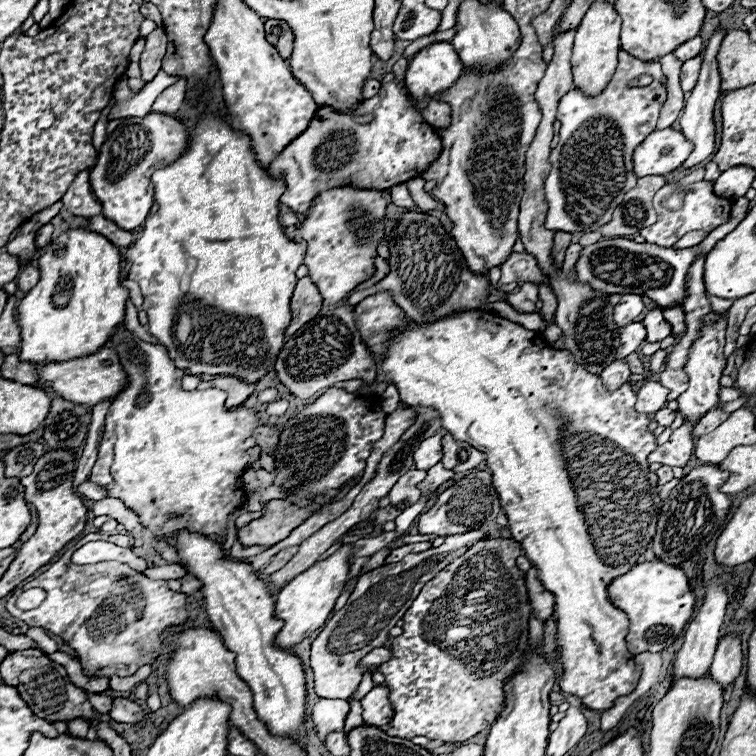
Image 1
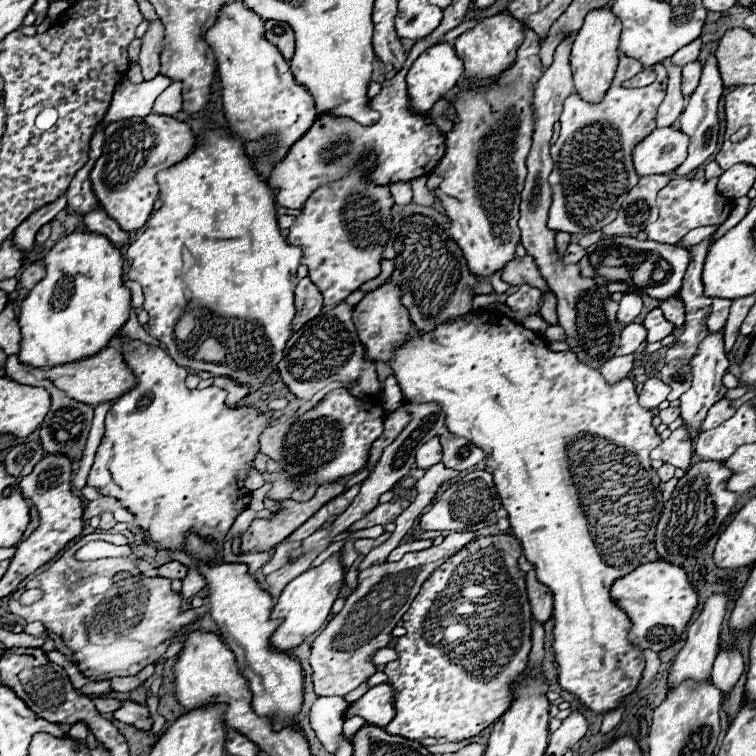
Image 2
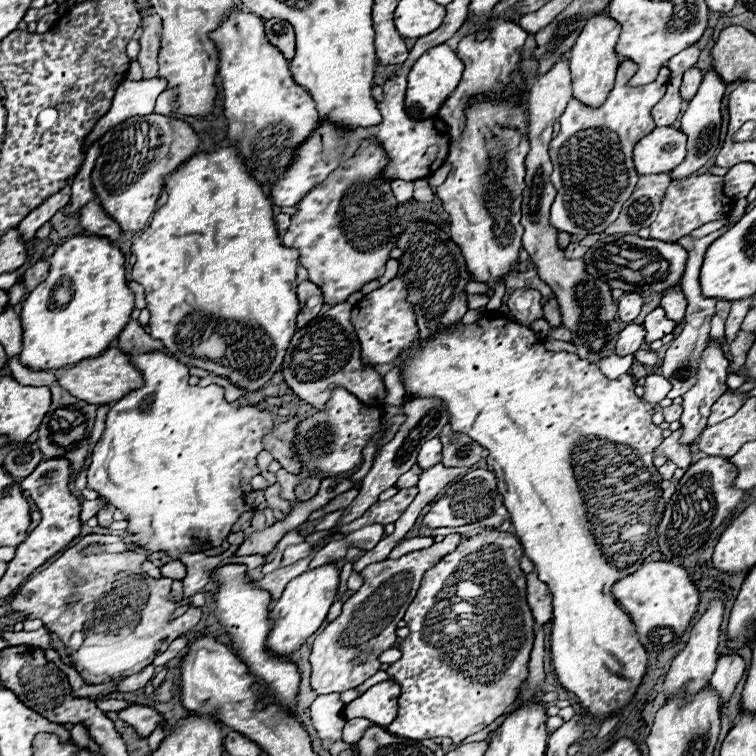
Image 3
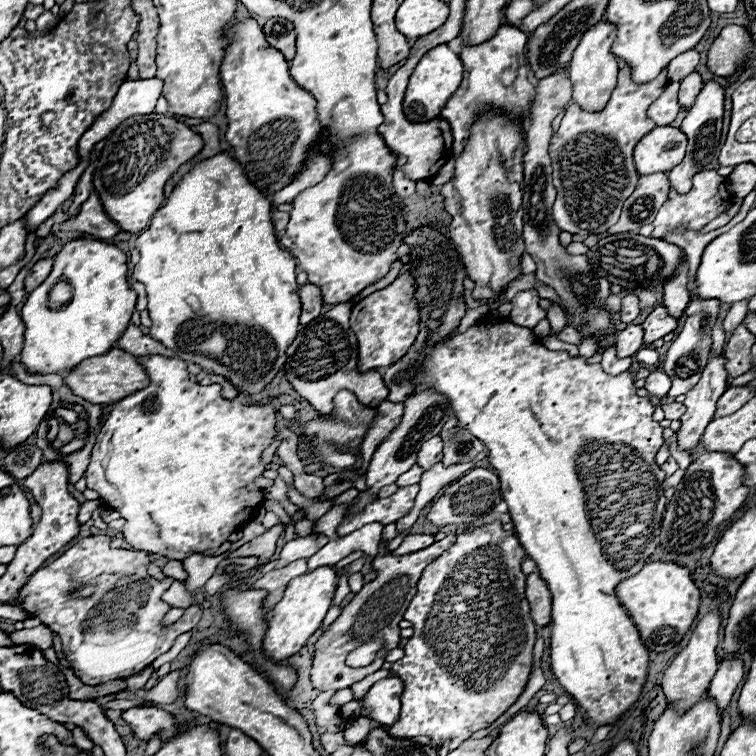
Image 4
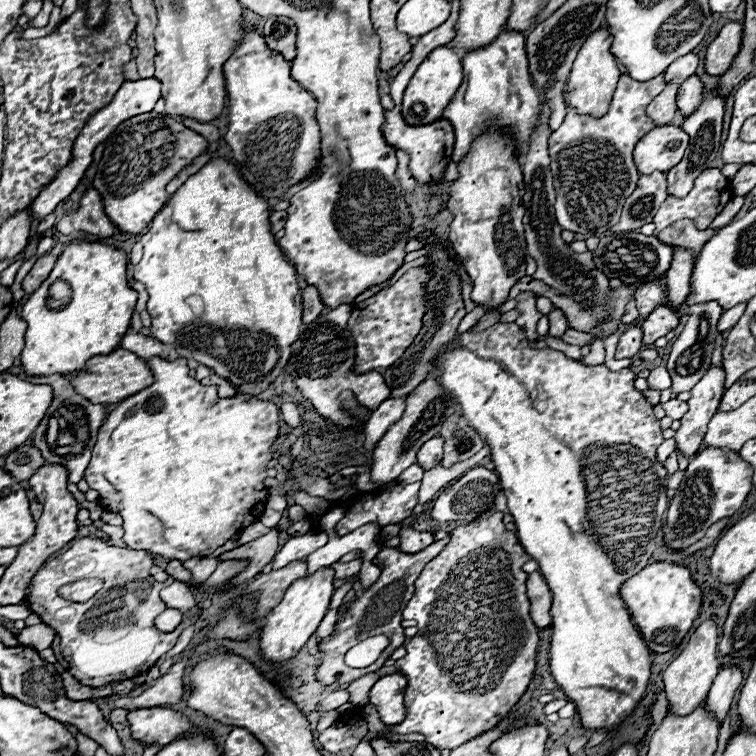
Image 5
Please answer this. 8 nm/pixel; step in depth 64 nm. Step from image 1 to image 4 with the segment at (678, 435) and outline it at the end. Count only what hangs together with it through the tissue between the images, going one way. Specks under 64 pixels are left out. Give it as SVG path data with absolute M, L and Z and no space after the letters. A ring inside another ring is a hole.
M674 434L672 438L668 438L664 444L668 444L668 446L670 446L670 456L678 462L678 466L680 466L682 470L686 470L686 468L690 466L690 462L692 462L692 456L690 456L690 452L686 452L686 450L678 450L676 434Z

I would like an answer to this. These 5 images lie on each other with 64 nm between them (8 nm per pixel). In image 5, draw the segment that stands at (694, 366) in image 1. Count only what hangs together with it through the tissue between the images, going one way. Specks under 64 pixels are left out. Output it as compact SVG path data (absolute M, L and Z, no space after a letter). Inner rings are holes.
M712 366L704 374L704 378L690 390L690 410L680 420L682 426L676 430L674 436L678 442L678 450L688 458L692 458L702 446L704 430L718 410L720 398L724 394L724 376L726 374L722 368Z

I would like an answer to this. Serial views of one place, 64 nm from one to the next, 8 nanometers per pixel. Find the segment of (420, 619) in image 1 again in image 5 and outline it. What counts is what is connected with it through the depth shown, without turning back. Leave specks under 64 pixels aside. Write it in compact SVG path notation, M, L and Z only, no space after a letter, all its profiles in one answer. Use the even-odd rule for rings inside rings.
M494 512L486 520L476 520L468 526L452 530L450 544L422 570L416 580L416 594L404 608L404 620L418 622L418 634L406 644L406 656L396 660L396 670L408 680L404 692L406 718L392 726L392 734L424 734L426 742L444 750L466 742L466 734L482 734L500 722L502 716L520 700L526 692L536 670L536 646L538 628L530 620L526 580L522 564L530 560L524 548L518 544L514 532L508 532L502 522L502 512Z

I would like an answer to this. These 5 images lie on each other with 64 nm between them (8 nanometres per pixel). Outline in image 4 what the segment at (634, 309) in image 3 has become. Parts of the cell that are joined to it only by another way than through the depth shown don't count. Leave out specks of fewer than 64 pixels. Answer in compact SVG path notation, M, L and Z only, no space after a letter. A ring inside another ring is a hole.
M628 294L622 298L622 310L620 310L620 318L622 322L630 324L636 316L640 314L640 300L634 294Z

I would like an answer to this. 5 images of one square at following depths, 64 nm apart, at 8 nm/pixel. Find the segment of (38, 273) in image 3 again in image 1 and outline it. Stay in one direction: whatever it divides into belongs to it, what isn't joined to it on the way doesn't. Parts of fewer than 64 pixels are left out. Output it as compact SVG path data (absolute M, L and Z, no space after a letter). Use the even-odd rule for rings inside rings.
M26 266L26 268L22 268L22 272L18 274L18 280L16 280L16 282L18 282L18 290L22 290L22 292L32 290L32 286L36 286L38 278L40 278L38 268L34 268L34 266Z

